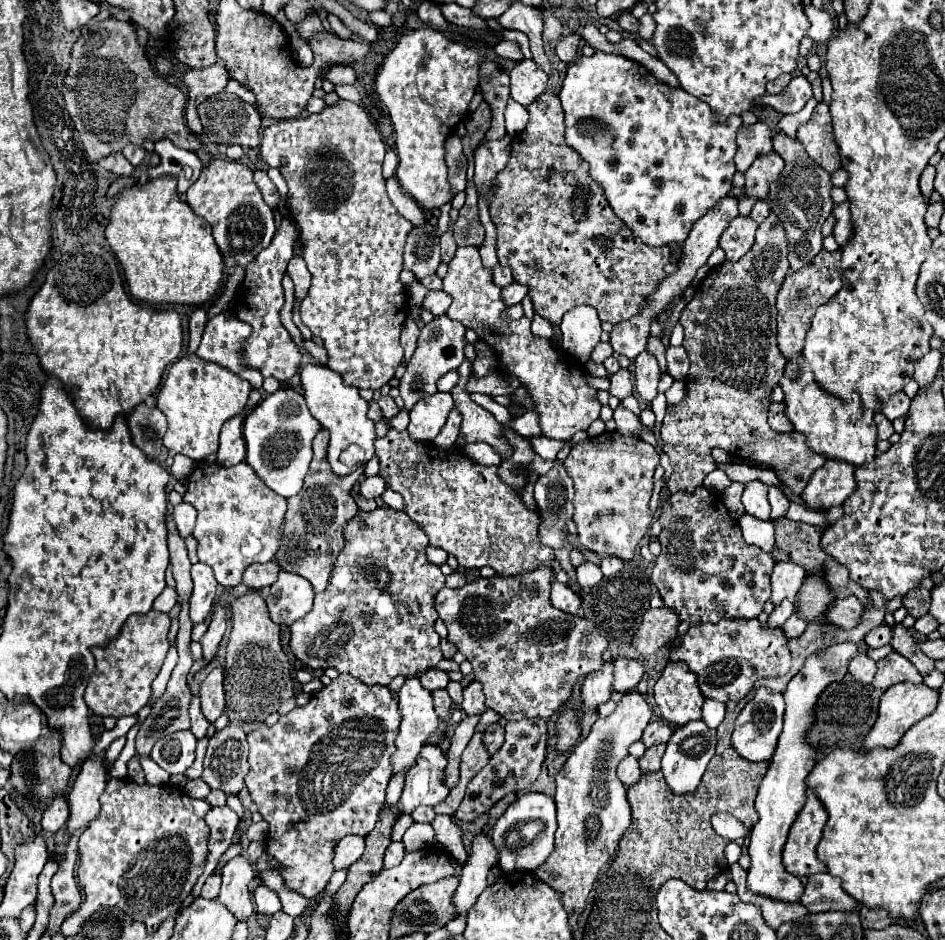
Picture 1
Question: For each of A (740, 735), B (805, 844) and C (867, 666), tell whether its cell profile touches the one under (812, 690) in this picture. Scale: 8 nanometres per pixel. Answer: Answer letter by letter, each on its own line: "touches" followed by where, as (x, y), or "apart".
A: touches (781, 728)
B: touches (787, 836)
C: touches (849, 662)

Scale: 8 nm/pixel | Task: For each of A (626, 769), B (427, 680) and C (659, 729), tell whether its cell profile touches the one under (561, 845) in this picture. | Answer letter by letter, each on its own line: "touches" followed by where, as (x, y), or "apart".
A: touches (617, 774)
B: apart
C: touches (645, 728)

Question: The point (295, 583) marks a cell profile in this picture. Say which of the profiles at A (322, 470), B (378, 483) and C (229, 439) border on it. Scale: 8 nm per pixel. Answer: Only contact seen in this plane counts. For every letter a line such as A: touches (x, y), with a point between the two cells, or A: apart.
A: touches (302, 576)
B: apart
C: apart

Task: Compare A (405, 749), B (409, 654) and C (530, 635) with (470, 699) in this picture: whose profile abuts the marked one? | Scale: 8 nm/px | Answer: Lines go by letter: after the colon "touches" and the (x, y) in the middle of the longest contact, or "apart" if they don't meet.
A: apart
B: apart
C: touches (483, 692)

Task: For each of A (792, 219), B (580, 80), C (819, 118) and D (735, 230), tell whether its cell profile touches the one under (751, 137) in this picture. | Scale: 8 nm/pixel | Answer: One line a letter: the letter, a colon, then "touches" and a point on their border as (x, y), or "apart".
A: touches (771, 142)
B: touches (736, 148)
C: apart
D: apart

